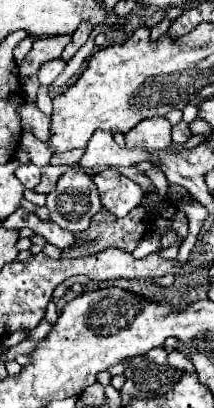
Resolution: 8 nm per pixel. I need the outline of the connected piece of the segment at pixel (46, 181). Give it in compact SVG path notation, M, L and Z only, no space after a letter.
M51 164L43 166L43 168L41 168L41 182L35 186L35 192L39 192L39 194L49 194L49 192L55 188L57 178L59 178L63 172L65 172L63 166L51 166Z

